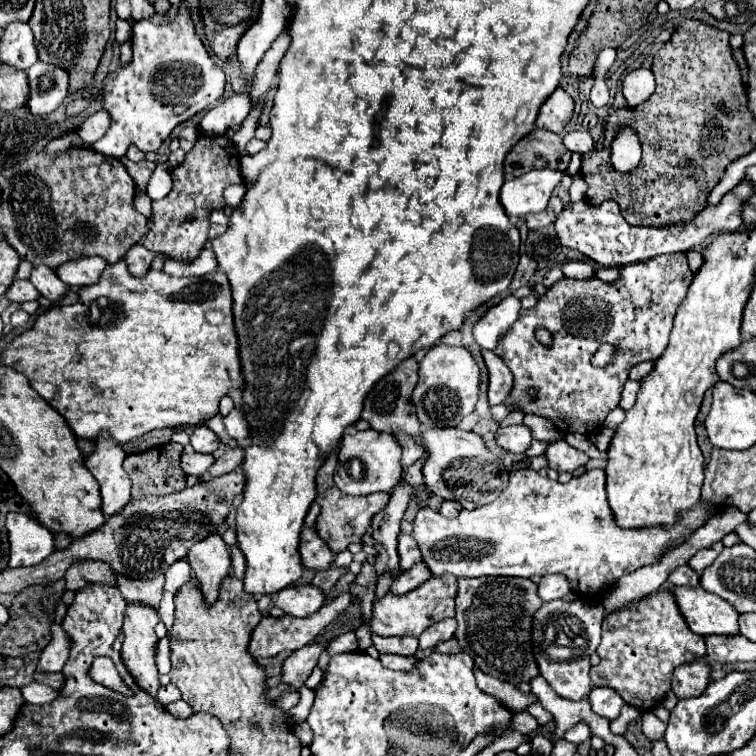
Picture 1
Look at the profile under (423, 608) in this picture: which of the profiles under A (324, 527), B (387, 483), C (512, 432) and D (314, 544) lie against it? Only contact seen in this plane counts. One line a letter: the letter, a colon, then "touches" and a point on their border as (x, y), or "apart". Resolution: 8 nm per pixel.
A: apart
B: apart
C: apart
D: apart

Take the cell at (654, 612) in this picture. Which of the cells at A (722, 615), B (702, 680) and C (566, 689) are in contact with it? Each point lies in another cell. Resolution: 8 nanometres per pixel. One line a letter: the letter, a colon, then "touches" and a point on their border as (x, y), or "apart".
A: touches (683, 616)
B: touches (680, 665)
C: touches (600, 632)

